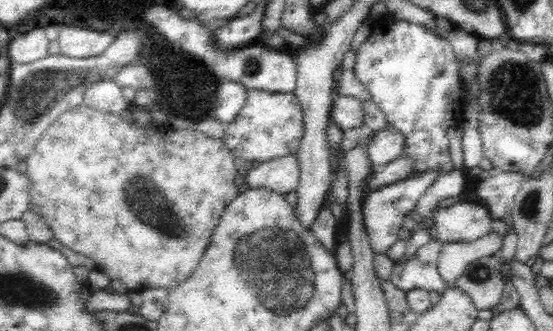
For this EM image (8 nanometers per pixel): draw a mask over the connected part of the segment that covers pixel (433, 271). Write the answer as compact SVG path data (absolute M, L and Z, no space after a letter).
M414 256L411 259L401 258L394 263L389 281L399 290L436 291L441 296L448 290L448 285L442 281L435 262L424 263Z

